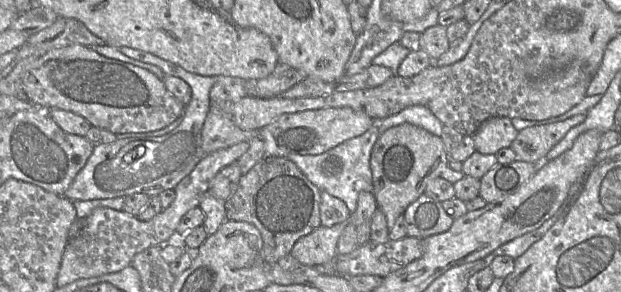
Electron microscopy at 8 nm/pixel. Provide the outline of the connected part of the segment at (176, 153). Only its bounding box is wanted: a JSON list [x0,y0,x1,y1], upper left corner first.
[63,46,216,201]

